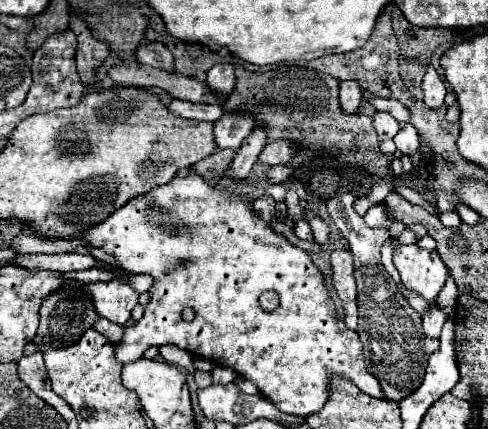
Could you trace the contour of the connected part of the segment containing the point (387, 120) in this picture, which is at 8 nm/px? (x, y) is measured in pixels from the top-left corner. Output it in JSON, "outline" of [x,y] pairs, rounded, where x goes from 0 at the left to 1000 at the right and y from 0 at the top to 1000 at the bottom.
{"outline":[[[770,261],[762,294],[766,294],[766,303],[775,308],[779,326],[799,326],[799,322],[807,322],[807,312],[820,303],[820,289],[816,289],[803,270],[795,270],[791,261]]]}

